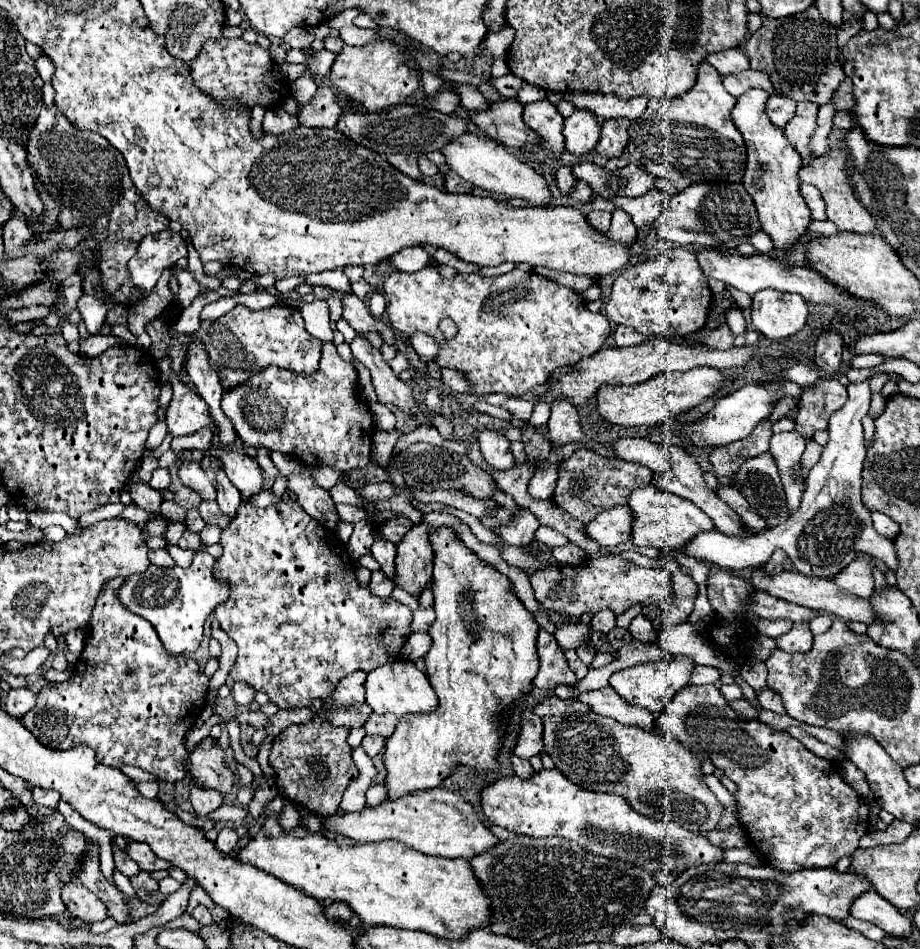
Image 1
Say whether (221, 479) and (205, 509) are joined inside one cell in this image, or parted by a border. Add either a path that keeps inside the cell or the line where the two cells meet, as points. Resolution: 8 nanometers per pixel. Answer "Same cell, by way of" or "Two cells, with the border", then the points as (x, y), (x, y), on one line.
Two cells, with the border (215, 501), (218, 503), (219, 509), (222, 511), (222, 514), (225, 514), (226, 518), (229, 518), (231, 521)

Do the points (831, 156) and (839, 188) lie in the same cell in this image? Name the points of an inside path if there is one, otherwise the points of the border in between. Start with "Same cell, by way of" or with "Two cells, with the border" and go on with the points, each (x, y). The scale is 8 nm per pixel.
Same cell, by way of (829, 174)

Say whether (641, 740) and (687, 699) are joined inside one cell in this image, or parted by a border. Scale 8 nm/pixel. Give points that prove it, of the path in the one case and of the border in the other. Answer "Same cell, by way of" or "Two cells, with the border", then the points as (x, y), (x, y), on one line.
Two cells, with the border (656, 732), (668, 740), (676, 740), (676, 742), (685, 745), (701, 761)

